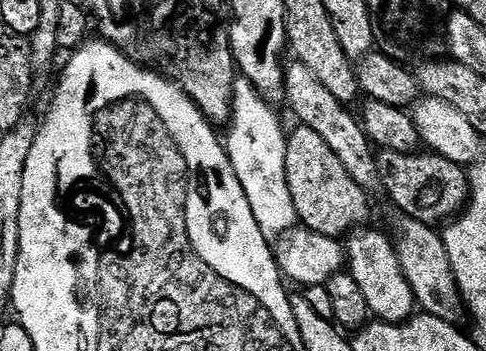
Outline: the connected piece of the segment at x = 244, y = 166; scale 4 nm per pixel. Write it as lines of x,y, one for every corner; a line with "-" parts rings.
238,76
233,83
233,115
228,122
229,162
251,203
251,215
259,223
259,231
271,243
280,242
298,224
295,199
287,187
287,129
281,126
270,102
264,101
260,91
246,77

